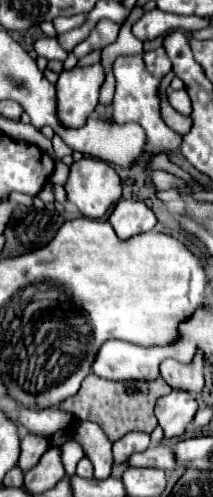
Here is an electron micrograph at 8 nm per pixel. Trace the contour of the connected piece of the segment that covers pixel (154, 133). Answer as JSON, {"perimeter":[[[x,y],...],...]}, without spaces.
{"perimeter":[[[140,55],[134,57],[118,57],[114,61],[114,77],[116,77],[116,93],[114,93],[114,121],[116,123],[126,123],[126,121],[134,121],[138,123],[148,137],[148,151],[158,151],[158,153],[168,153],[172,149],[178,149],[182,143],[182,135],[174,133],[160,115],[160,99],[158,99],[158,87],[160,81],[156,77],[152,77]]]}

